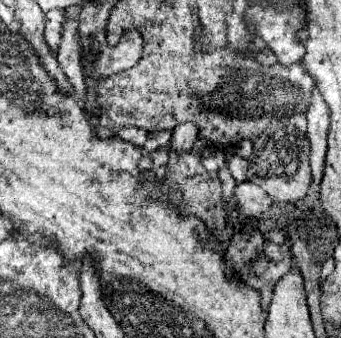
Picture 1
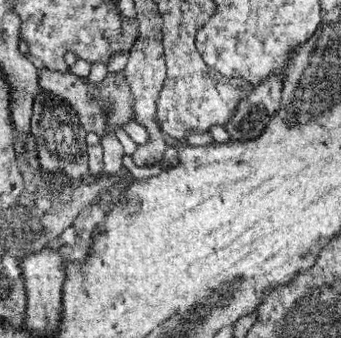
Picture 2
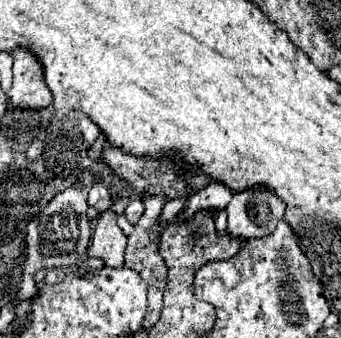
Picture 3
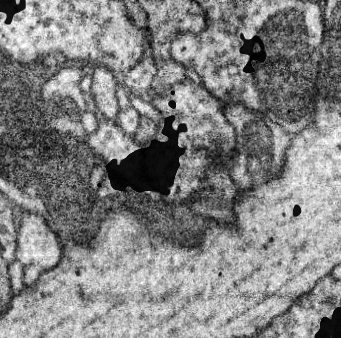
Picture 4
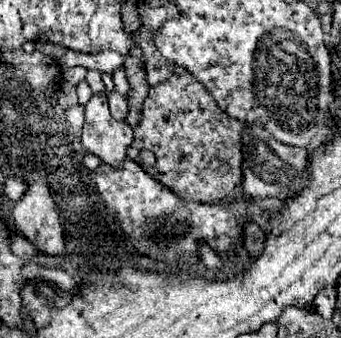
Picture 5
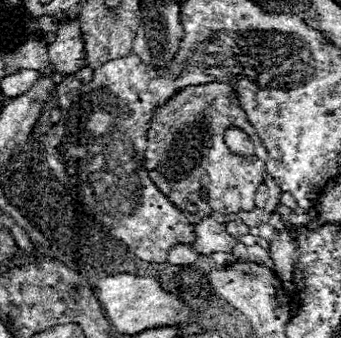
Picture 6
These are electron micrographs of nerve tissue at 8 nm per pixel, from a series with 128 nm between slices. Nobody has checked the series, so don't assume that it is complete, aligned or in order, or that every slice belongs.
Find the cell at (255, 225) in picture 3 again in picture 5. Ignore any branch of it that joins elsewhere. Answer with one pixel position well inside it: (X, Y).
(271, 169)

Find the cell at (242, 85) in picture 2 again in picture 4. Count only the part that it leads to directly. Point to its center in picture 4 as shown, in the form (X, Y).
(171, 12)

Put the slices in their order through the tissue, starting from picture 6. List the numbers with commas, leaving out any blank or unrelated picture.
6, 5, 4, 3, 2, 1

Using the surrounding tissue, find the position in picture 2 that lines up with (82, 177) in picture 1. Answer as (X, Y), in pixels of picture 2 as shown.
(259, 179)

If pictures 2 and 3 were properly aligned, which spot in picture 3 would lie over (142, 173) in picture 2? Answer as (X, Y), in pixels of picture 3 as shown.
(144, 168)

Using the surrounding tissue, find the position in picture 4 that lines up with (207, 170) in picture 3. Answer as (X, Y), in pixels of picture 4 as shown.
(201, 168)

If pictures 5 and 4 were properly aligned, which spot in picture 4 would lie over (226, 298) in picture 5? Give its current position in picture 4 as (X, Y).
(221, 299)

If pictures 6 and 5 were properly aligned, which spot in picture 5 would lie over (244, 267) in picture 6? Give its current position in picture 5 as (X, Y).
(68, 88)

